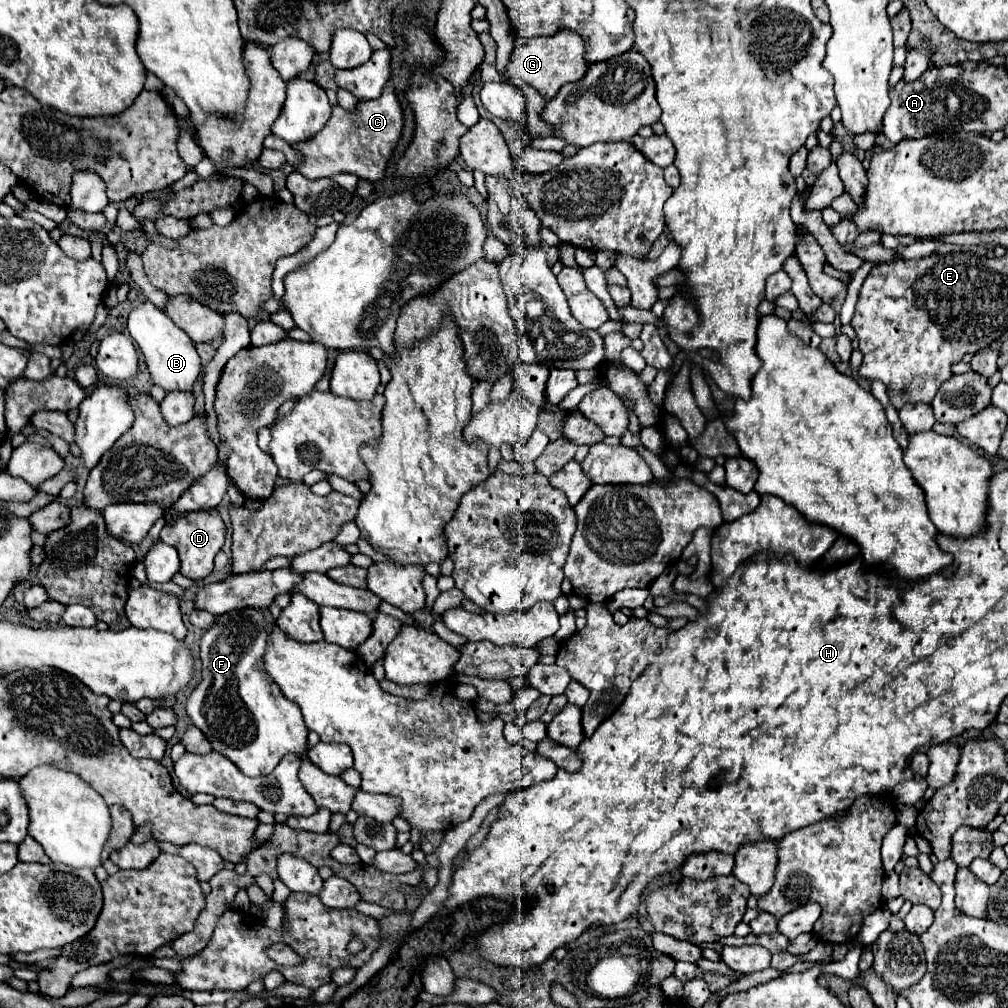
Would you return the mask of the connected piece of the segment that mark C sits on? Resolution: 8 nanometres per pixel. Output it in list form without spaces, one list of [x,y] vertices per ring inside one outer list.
[[[389,82],[379,98],[359,102],[355,114],[349,114],[341,106],[335,106],[329,122],[323,126],[321,132],[317,132],[313,140],[293,144],[291,148],[303,154],[303,160],[295,170],[309,180],[335,176],[341,172],[355,174],[357,178],[371,182],[381,180],[385,174],[387,160],[391,158],[391,152],[401,136],[401,130],[403,130],[403,110],[399,106],[393,84]]]

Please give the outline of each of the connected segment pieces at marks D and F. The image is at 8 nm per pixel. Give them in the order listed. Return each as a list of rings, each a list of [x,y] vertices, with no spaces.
[[[215,508],[203,512],[185,512],[175,516],[173,524],[165,524],[161,530],[161,542],[171,544],[181,558],[181,574],[191,580],[201,580],[213,572],[213,558],[225,542],[225,524]]]
[[[255,608],[233,610],[217,616],[215,624],[201,638],[201,682],[195,686],[187,700],[187,714],[193,724],[207,736],[213,744],[213,750],[227,756],[245,776],[261,776],[273,772],[273,768],[287,754],[305,754],[307,752],[307,726],[297,704],[289,702],[279,686],[267,676],[263,668],[263,652],[267,644],[267,618]]]

